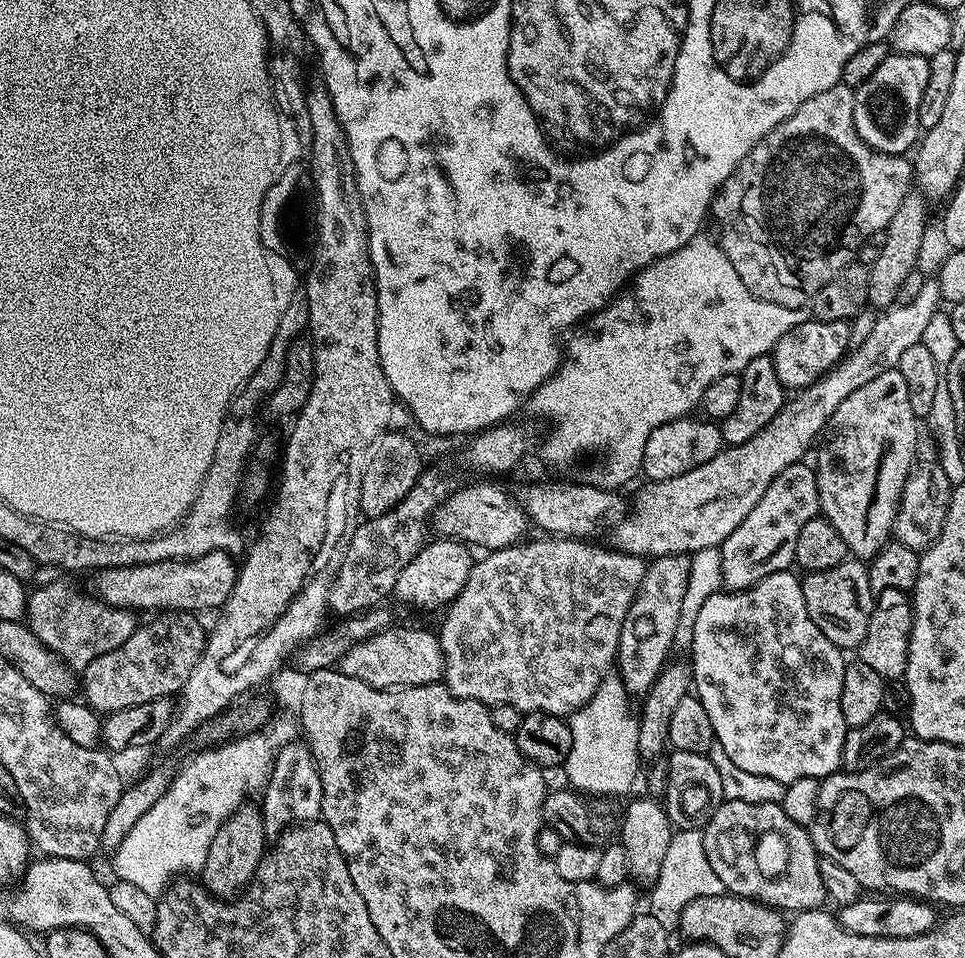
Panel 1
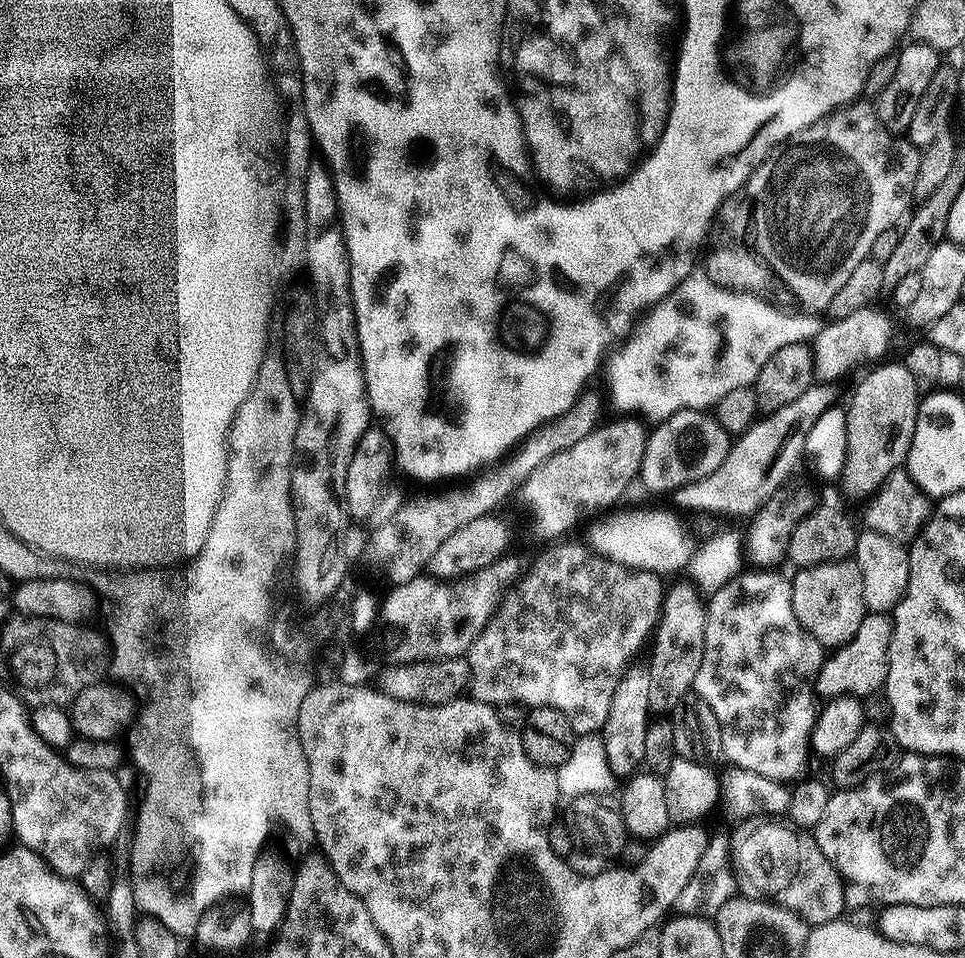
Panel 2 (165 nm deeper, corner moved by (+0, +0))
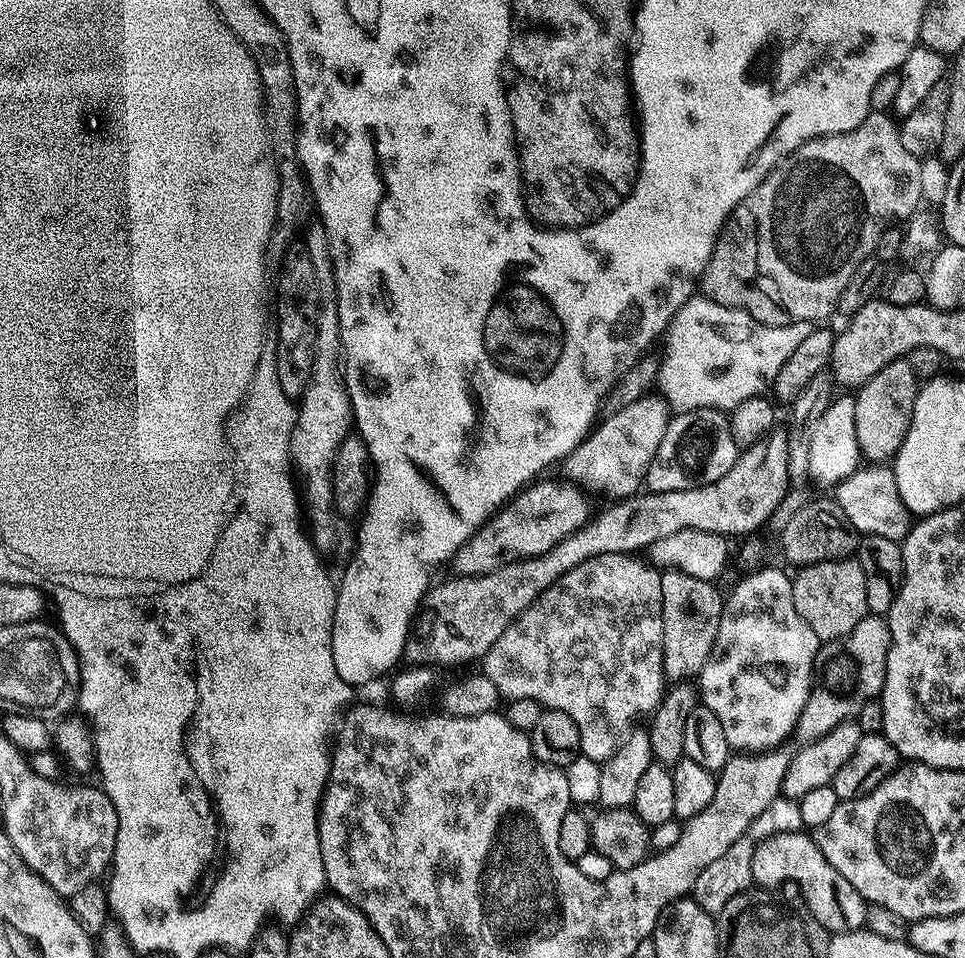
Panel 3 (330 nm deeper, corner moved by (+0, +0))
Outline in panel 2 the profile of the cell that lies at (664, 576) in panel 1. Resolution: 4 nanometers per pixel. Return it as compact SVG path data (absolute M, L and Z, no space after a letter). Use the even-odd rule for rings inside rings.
M633 663L624 669L618 686L614 686L614 698L610 701L610 714L602 729L604 749L608 765L617 777L627 778L644 763L646 754L646 730L650 723L650 670L643 664Z

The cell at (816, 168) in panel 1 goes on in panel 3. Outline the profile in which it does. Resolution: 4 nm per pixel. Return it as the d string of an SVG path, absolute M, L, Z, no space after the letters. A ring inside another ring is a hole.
M871 111L861 124L854 126L854 130L846 130L833 136L819 136L798 146L798 150L794 150L788 157L781 160L768 173L767 178L753 192L746 194L746 198L742 198L742 202L738 202L736 209L728 215L724 229L720 231L714 250L710 254L710 262L704 267L704 273L699 278L699 291L707 300L713 300L722 306L738 308L747 305L748 296L744 293L744 287L747 286L752 272L761 272L772 283L772 292L776 295L777 302L789 312L792 320L827 321L824 319L831 312L837 311L842 298L842 290L846 290L846 282L850 282L854 270L858 270L858 266L863 262L865 256L875 253L878 238L882 238L882 230L886 230L897 222L907 221L908 217L921 207L920 195L924 192L924 172L920 169L920 164L922 164L921 157L910 154L910 150L906 150L906 146L902 146L897 121L888 112Z

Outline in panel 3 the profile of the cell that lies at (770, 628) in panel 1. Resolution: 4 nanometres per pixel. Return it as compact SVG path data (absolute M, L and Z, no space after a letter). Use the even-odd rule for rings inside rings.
M760 568L757 572L749 574L745 580L740 580L732 588L732 593L727 593L724 609L722 610L722 622L718 622L718 634L714 638L714 646L708 655L708 661L702 666L698 677L698 696L702 701L703 707L714 710L714 718L718 718L718 722L722 722L722 730L726 734L726 742L730 742L730 746L734 750L739 750L744 754L755 754L765 750L772 750L777 747L779 740L784 740L796 728L796 723L800 720L800 715L805 715L808 706L808 696L812 693L814 687L814 677L812 667L814 666L814 658L819 650L821 641L818 634L814 634L814 630L810 630L810 626L806 626L806 622L802 618L802 614L798 614L798 610L794 610L794 590L792 589L793 577L787 576L780 568Z

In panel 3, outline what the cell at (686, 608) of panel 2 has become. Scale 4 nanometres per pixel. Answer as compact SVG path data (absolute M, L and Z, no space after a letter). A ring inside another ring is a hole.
M677 568L661 571L662 582L662 622L664 623L664 675L672 682L686 682L699 677L702 666L708 661L710 650L714 646L714 638L718 634L718 622L722 622L722 610L725 597L720 596L717 585L710 580L694 578L690 574L680 572Z

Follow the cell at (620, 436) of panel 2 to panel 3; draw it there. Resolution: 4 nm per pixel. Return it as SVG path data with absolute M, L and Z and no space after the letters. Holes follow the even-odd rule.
M649 394L638 398L638 402L630 406L622 406L609 413L562 461L563 475L569 481L589 489L602 488L612 492L616 498L635 496L645 483L650 462L654 462L654 454L658 454L658 446L662 446L662 438L666 435L670 419L670 404L660 394Z

